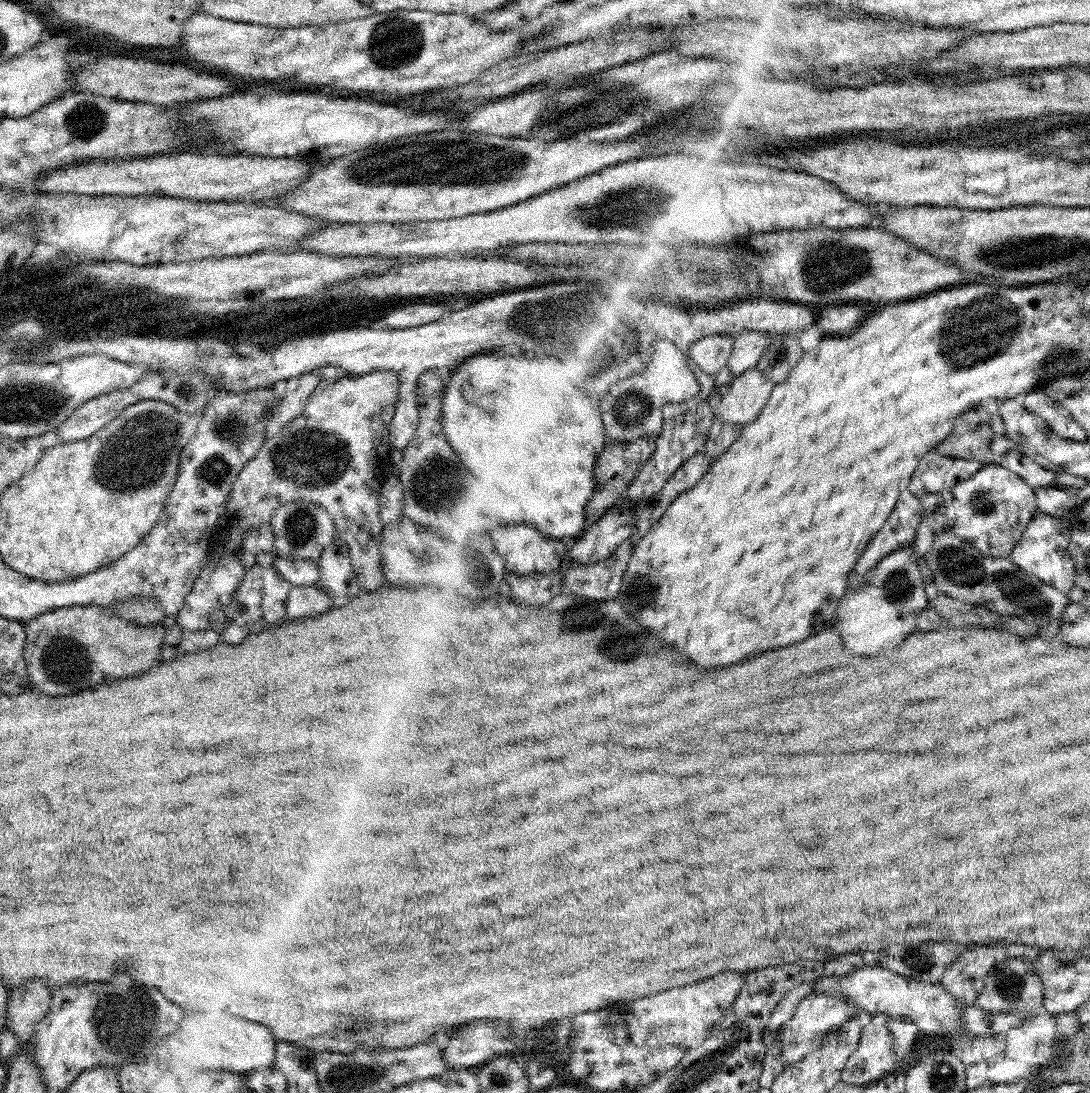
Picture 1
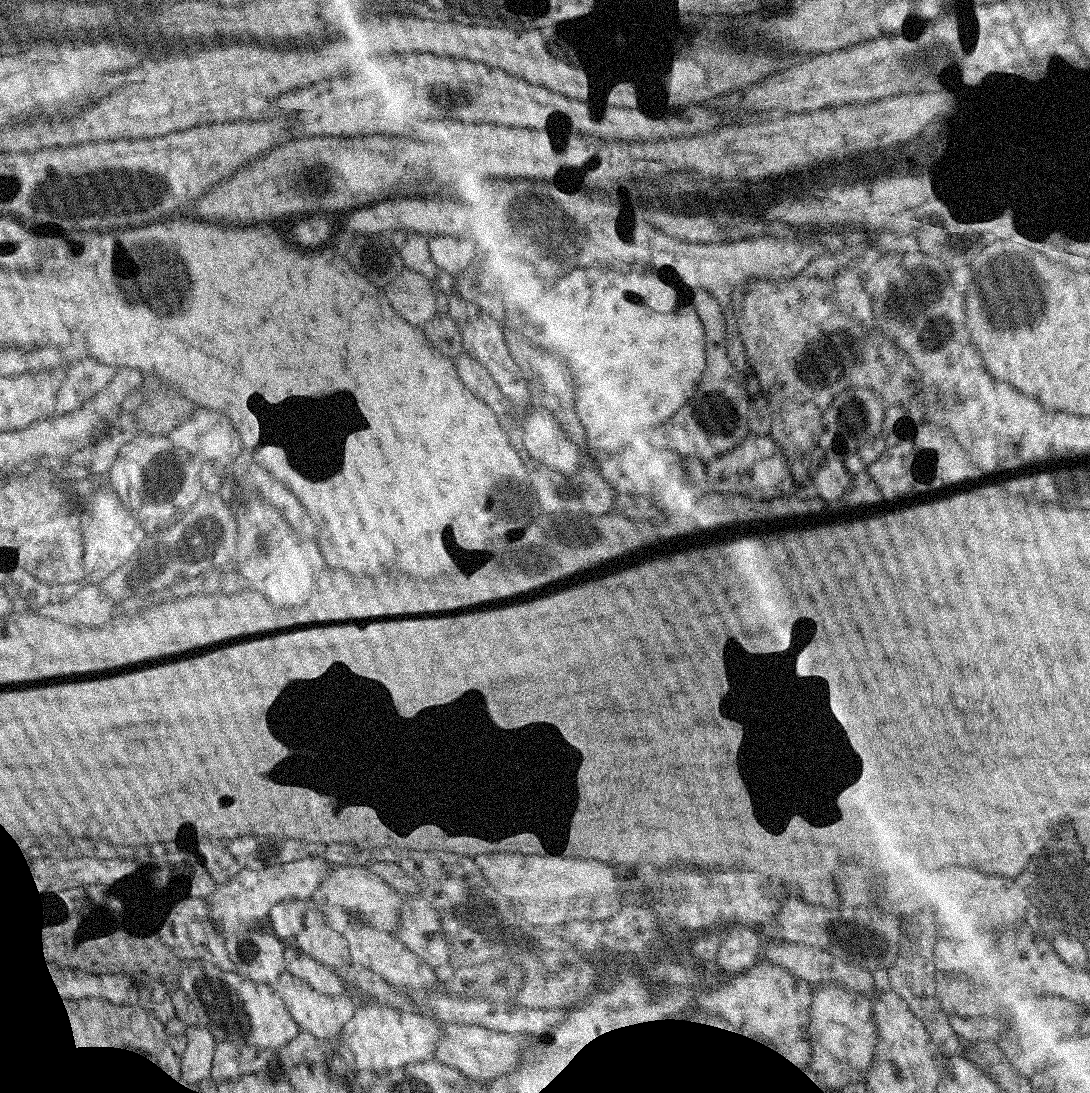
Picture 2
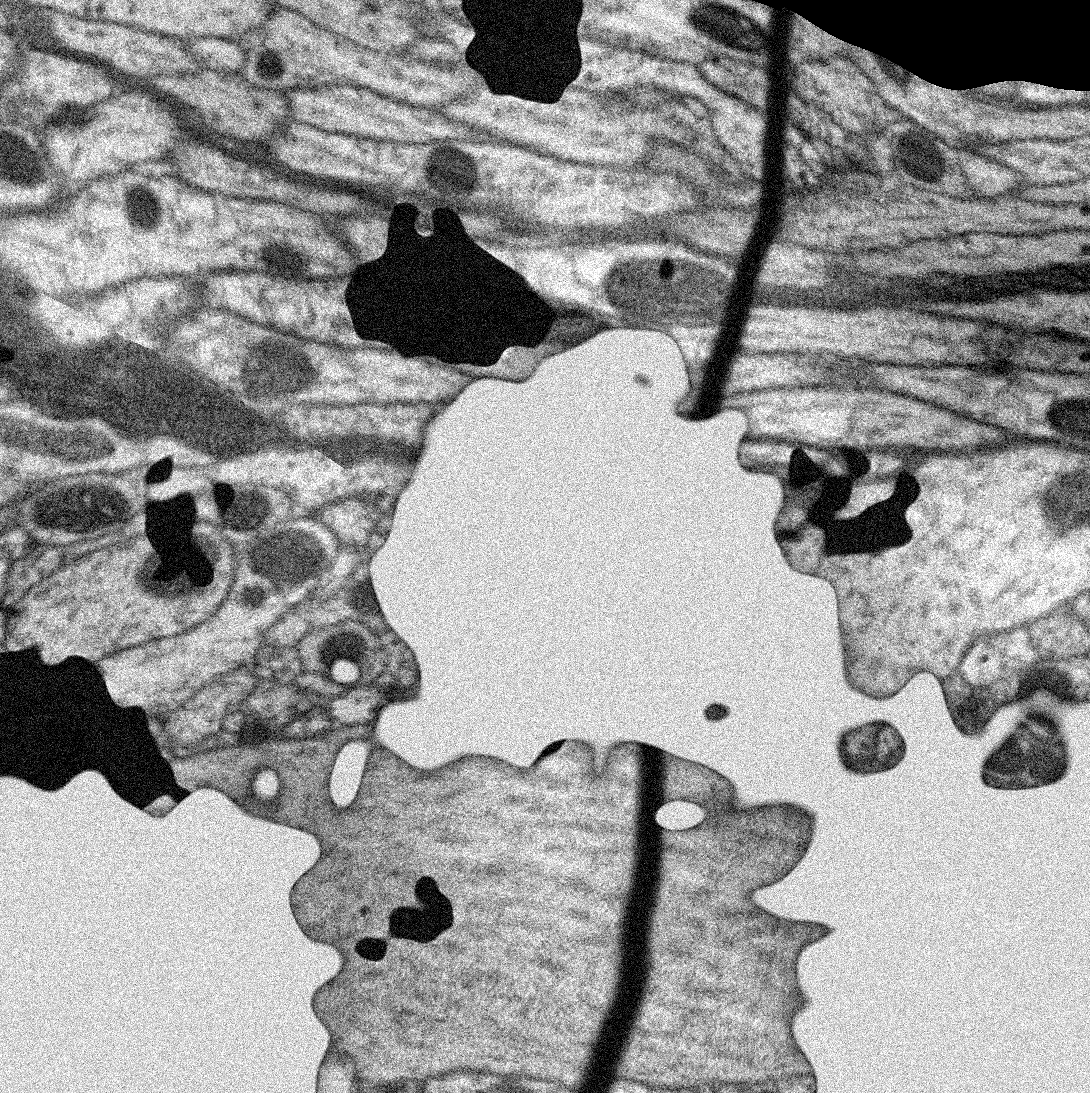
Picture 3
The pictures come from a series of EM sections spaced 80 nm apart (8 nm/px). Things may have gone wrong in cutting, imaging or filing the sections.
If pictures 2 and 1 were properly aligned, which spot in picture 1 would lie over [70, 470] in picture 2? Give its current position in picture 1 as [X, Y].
[1073, 487]

